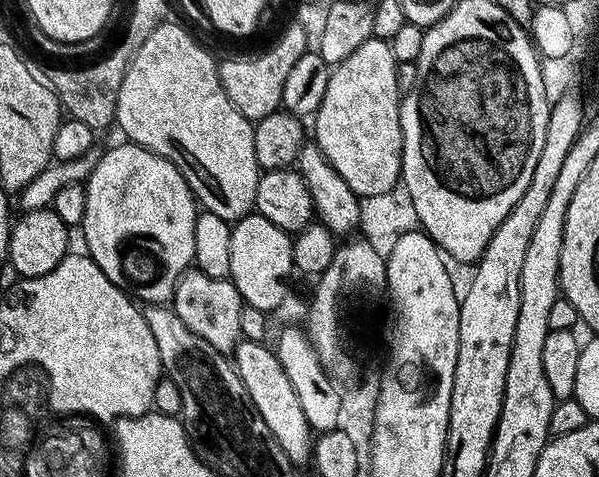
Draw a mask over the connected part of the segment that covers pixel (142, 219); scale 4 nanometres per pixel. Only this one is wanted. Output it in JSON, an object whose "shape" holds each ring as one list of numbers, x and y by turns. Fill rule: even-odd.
{"shape":[[121,143,115,149,107,148,99,165,92,171,89,180,85,182,86,186,86,214,80,226,80,232,86,236,85,252,108,275,108,279,119,289,125,291,131,298,137,299,146,305,165,305,174,296,174,288,182,274,191,268,194,260,194,240,196,239,196,219,200,209,196,204,196,198,186,185,186,180,180,175,180,171,168,159,164,159,159,153,153,153,151,149,145,149,143,145,133,143]]}

